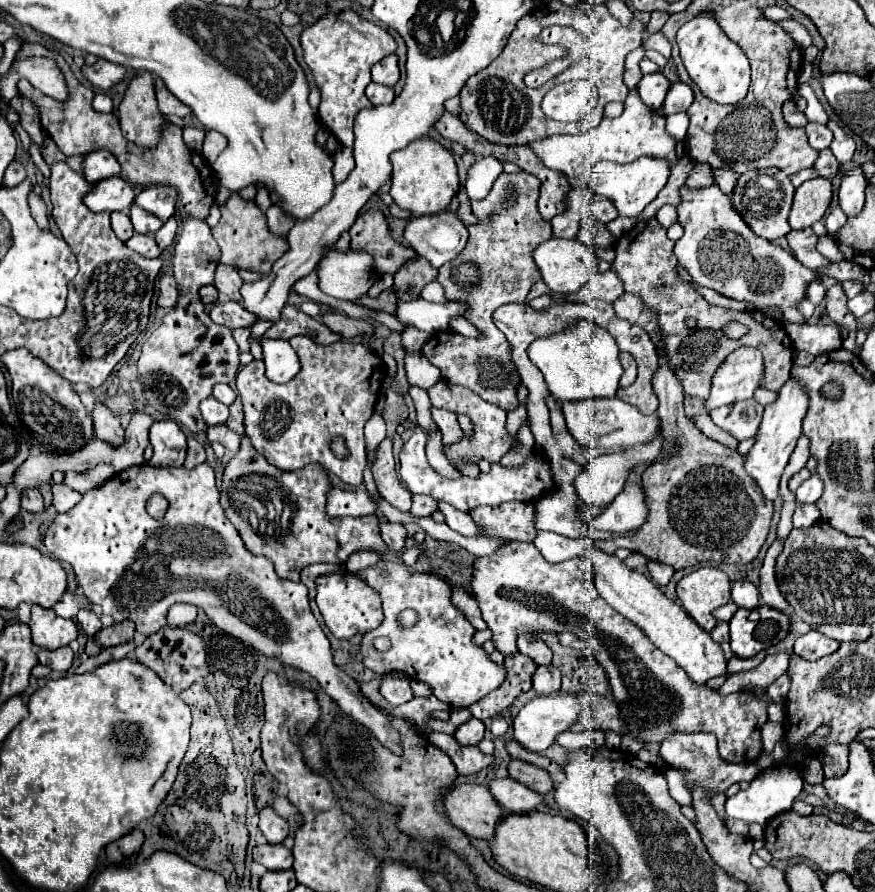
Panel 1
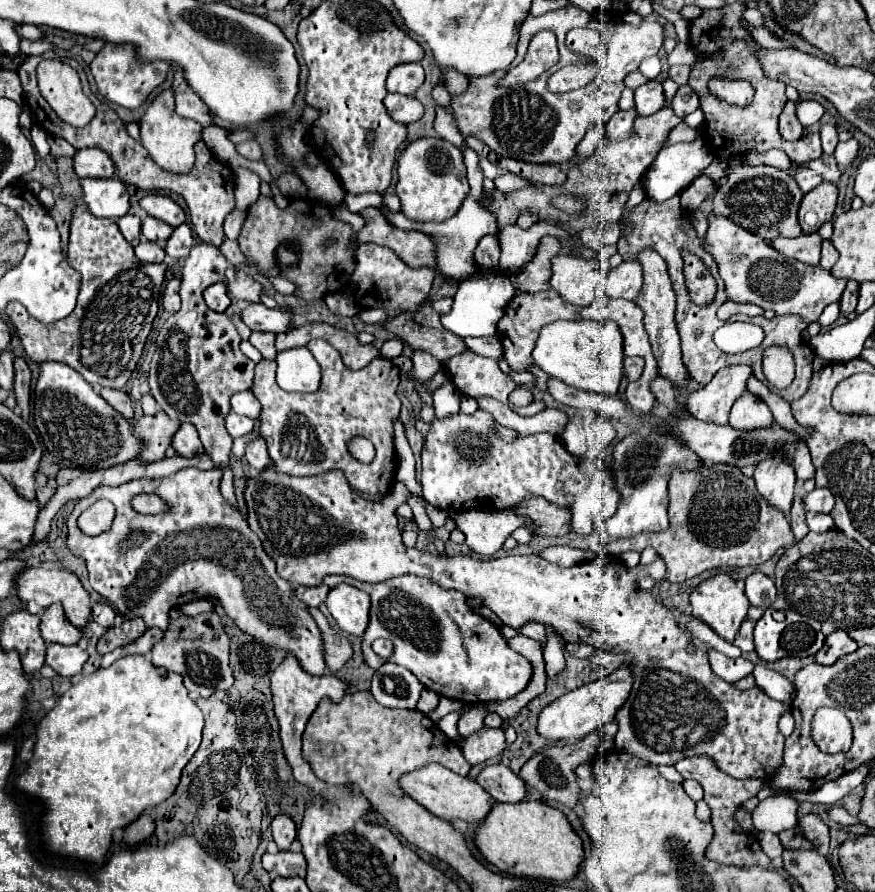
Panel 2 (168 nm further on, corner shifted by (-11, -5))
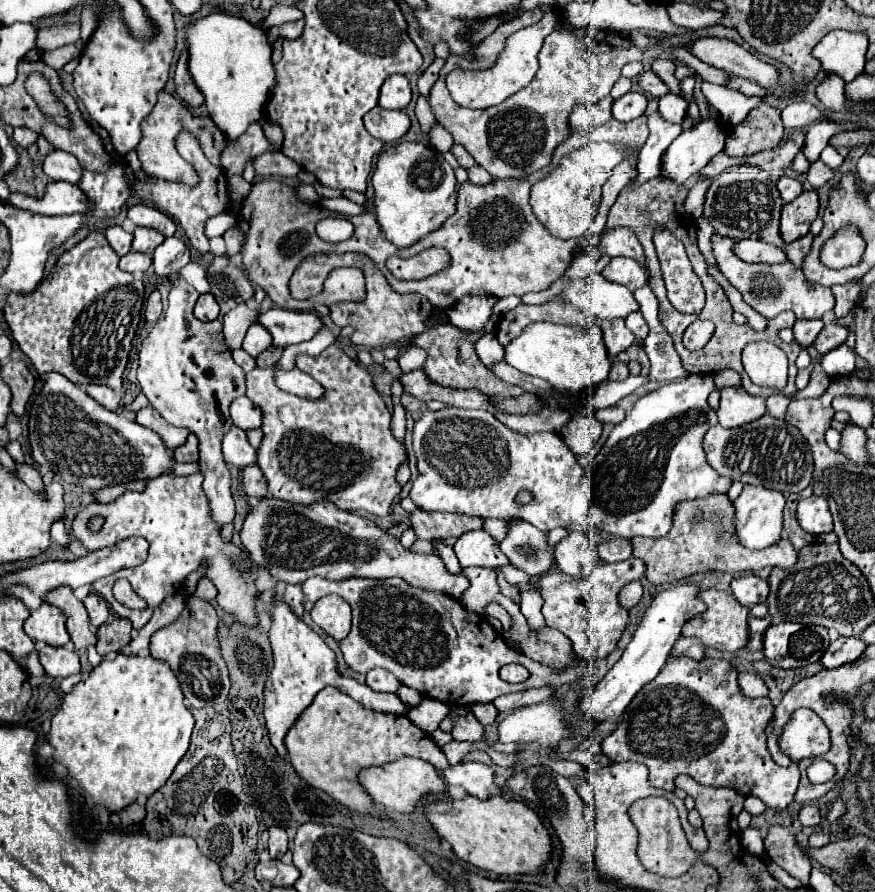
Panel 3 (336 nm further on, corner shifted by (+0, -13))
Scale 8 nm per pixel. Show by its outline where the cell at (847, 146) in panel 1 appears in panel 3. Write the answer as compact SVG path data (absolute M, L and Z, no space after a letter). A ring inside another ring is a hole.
M826 147L826 149L822 151L820 159L822 159L830 169L838 169L838 167L842 165L842 161L844 161L844 157L842 157L842 155L838 155L834 147Z

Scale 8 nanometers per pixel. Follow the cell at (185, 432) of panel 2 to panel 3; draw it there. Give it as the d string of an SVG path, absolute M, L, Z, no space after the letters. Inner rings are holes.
M190 433L186 443L174 449L174 461L178 463L196 463L198 461L198 439Z

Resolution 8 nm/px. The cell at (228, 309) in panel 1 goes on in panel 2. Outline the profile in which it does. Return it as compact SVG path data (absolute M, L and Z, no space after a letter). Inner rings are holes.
M253 303L253 305L249 305L247 309L241 311L241 319L247 323L247 327L251 331L283 333L283 331L289 331L293 327L289 307L267 309L263 303Z

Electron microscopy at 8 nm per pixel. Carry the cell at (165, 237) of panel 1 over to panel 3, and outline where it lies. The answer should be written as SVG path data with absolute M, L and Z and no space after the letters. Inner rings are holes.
M166 237L154 251L154 271L160 277L178 273L186 263L190 263L190 249L178 237Z

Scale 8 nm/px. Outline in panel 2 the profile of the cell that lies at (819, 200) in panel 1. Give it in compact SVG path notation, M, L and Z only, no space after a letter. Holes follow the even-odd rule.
M821 183L813 191L805 193L799 205L799 225L803 233L815 233L825 221L831 221L837 203L837 187L833 183Z

